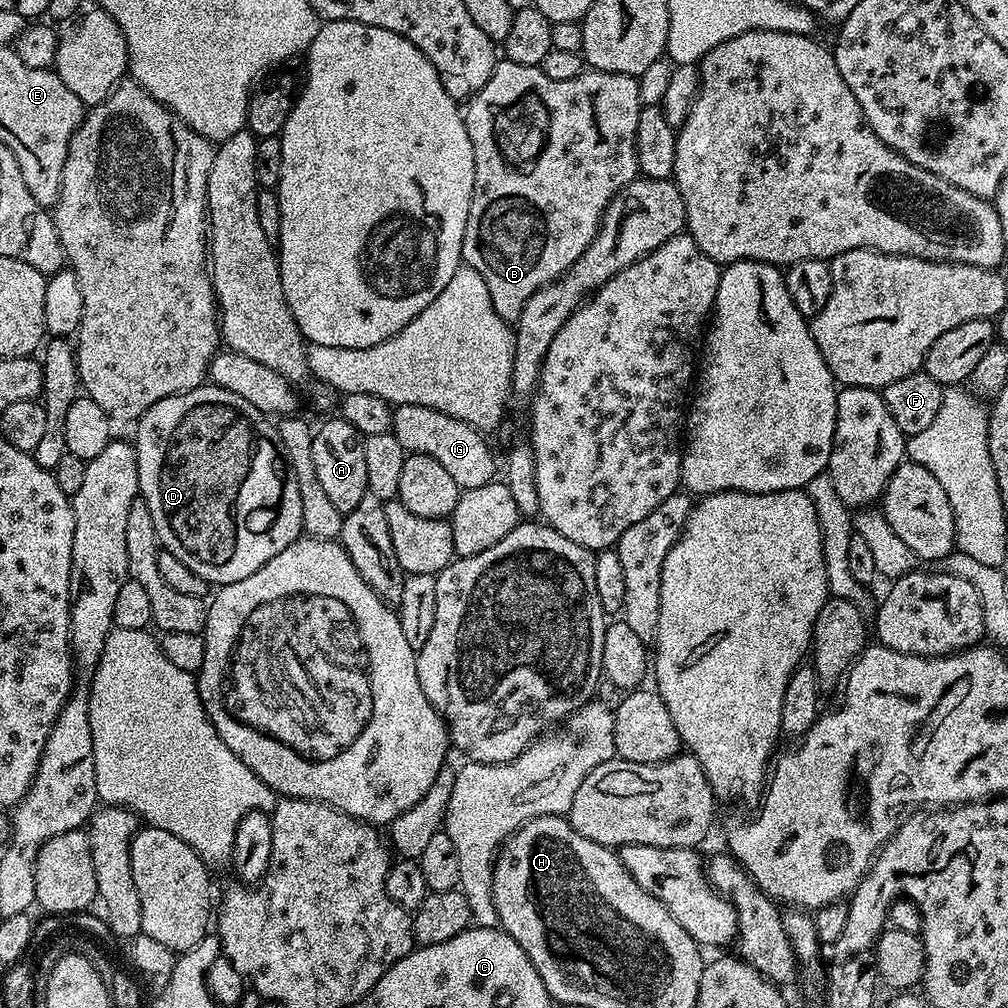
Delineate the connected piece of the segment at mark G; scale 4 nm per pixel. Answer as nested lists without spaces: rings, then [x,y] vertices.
[[[398,404],[392,413],[390,430],[398,438],[398,442],[402,442],[405,453],[417,452],[435,458],[462,490],[486,486],[497,479],[498,460],[492,457],[492,452],[484,441],[487,440],[485,433],[458,418],[450,418],[450,414],[442,414],[430,406]]]

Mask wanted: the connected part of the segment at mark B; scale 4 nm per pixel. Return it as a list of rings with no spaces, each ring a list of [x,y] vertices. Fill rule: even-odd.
[[[507,58],[497,63],[490,82],[482,86],[478,95],[467,101],[462,115],[464,125],[470,134],[470,146],[474,146],[474,194],[470,202],[470,214],[466,218],[466,230],[462,238],[460,255],[467,267],[478,270],[482,279],[490,290],[490,298],[494,302],[497,314],[509,322],[514,322],[522,314],[522,306],[542,286],[552,283],[561,276],[567,268],[590,246],[600,229],[600,219],[604,217],[604,210],[620,191],[630,181],[637,179],[636,167],[636,131],[642,101],[640,98],[640,81],[635,76],[618,74],[617,72],[598,72],[585,70],[578,74],[578,78],[569,78],[567,82],[558,82],[554,78],[546,78],[538,66],[522,66],[518,62]]]

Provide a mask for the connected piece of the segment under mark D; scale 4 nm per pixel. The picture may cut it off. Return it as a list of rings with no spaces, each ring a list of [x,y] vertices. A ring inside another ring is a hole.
[[[205,382],[189,392],[154,402],[135,421],[140,496],[150,506],[157,541],[209,585],[242,582],[270,562],[274,554],[282,554],[286,546],[301,539],[304,527],[298,482],[280,449],[279,431],[268,420],[246,398]]]

